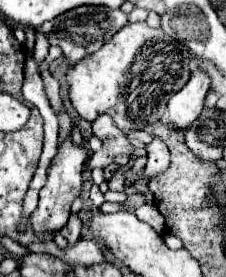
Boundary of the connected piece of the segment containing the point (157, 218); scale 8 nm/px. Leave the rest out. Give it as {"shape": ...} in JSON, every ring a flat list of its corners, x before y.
{"shape":[[143,204,141,208,135,210,135,214,137,214,143,222,147,222,157,234,163,234,163,232,165,232,165,218,161,216,161,212,157,210,155,204]]}

